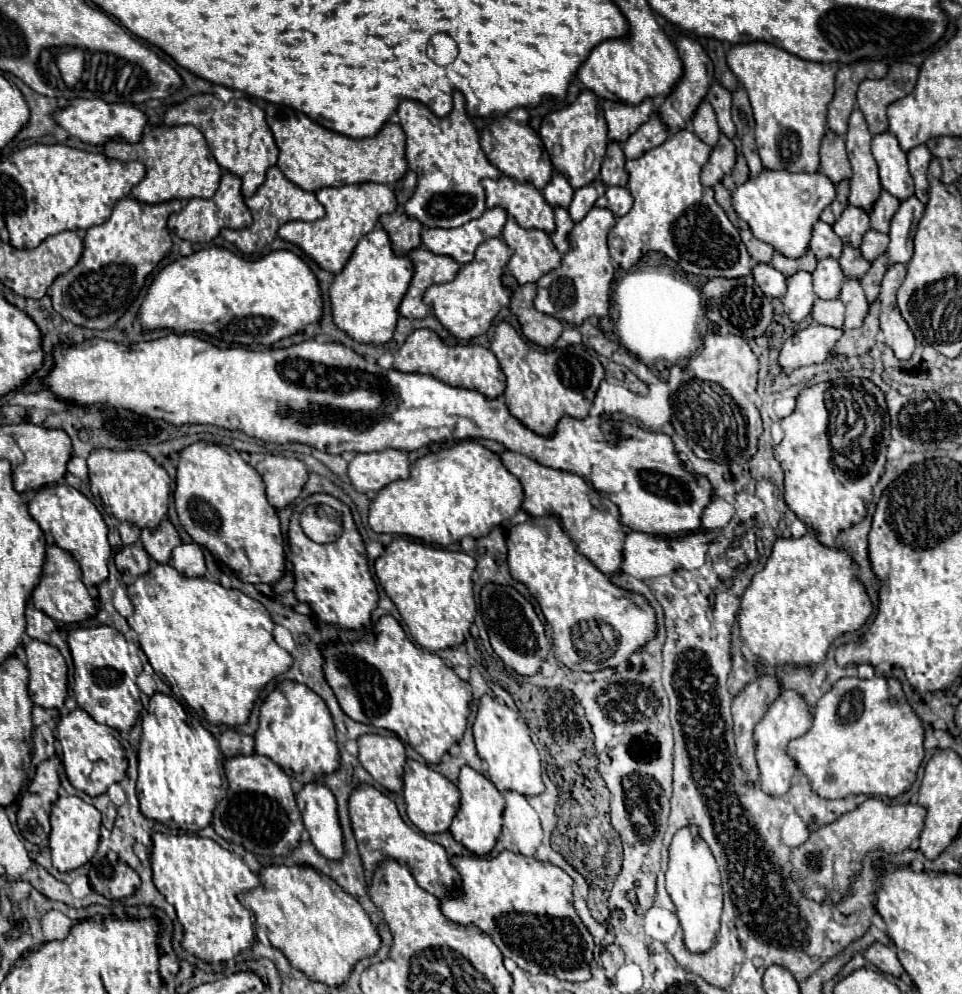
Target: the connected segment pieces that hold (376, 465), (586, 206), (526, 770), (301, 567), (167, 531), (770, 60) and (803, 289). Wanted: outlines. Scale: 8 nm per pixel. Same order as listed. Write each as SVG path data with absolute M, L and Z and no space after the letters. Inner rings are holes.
M401 450L355 454L349 462L349 480L357 492L379 492L395 480L409 476L409 460Z
M595 180L579 190L575 190L573 194L573 202L569 206L569 216L573 222L579 222L583 220L583 216L587 216L587 212L595 206L595 200L599 196L605 194L605 184L601 180Z
M483 696L473 724L473 736L481 760L485 760L489 766L489 778L499 792L519 792L523 796L535 796L545 790L545 784L541 780L539 752L529 736L527 722L521 714L513 712L505 704L495 702L491 696Z
M313 494L305 498L291 516L289 548L293 554L291 562L293 562L293 574L295 574L293 592L299 602L305 602L311 606L313 614L321 622L333 624L341 630L359 630L371 622L371 612L377 608L379 594L377 594L377 586L369 570L365 544L357 532L351 510L343 502L339 502L337 498L329 494ZM309 504L327 504L339 512L341 522L343 522L343 534L333 544L315 544L303 534L299 526L299 516Z
M165 518L163 524L159 524L159 528L145 528L141 532L141 544L157 564L167 564L171 560L171 550L181 544L181 538L169 522L169 518Z
M767 42L737 44L727 52L727 64L737 76L739 84L747 90L749 102L755 116L755 142L765 170L787 170L787 172L817 172L819 170L819 146L825 136L827 104L835 94L835 74L839 64L819 64L801 60L783 48Z
M797 272L795 276L787 278L787 294L781 298L781 302L791 322L803 322L809 316L815 302L811 274Z

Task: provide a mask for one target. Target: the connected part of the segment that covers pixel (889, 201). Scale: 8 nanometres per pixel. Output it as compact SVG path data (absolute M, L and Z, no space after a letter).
M881 192L879 200L875 202L869 218L871 218L871 228L883 234L889 234L889 224L893 214L899 208L899 200L895 200L895 196L891 196L889 192Z

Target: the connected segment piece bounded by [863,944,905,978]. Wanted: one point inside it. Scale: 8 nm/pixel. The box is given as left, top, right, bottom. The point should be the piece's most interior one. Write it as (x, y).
(885, 959)

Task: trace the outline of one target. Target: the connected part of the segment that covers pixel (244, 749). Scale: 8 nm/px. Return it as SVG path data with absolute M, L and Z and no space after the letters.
M225 730L221 736L219 736L219 748L221 748L221 754L225 758L233 758L233 756L247 756L253 752L253 736L241 736L233 730Z

